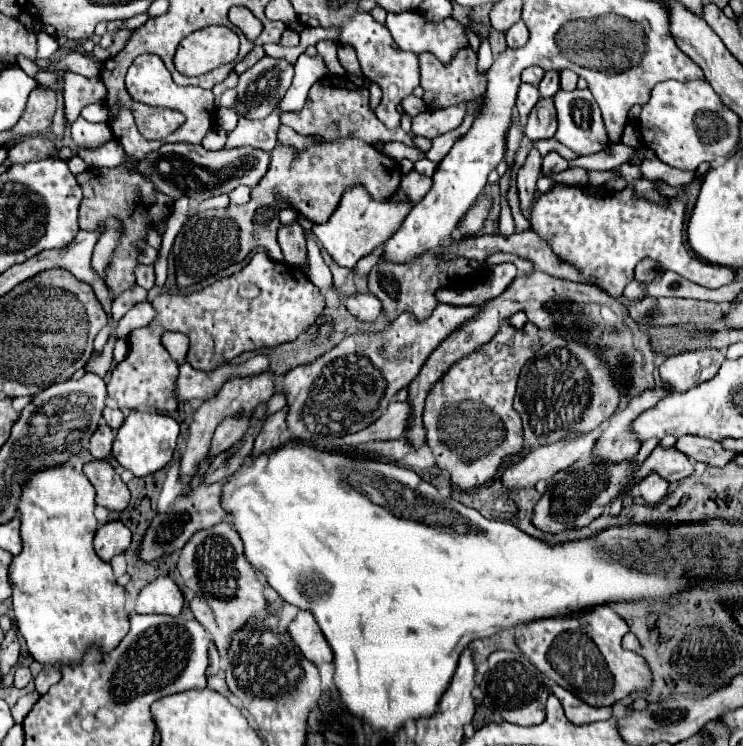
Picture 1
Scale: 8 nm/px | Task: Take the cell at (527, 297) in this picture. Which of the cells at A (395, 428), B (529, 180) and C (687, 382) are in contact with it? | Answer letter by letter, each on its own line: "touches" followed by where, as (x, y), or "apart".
A: touches (408, 417)
B: apart
C: touches (655, 376)

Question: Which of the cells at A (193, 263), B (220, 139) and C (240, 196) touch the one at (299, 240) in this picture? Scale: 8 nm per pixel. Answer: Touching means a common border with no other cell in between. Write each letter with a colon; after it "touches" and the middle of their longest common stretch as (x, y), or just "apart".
A: touches (278, 243)
B: apart
C: apart

